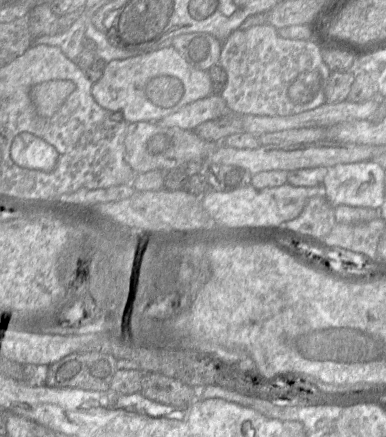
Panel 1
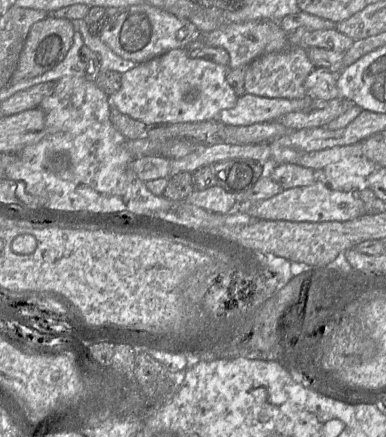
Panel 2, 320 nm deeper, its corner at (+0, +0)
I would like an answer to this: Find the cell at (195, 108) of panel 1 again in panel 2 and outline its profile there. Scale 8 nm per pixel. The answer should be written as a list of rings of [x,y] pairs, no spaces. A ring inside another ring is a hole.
[[[252,94],[238,97],[236,105],[222,110],[217,120],[224,125],[249,126],[255,123],[277,121],[283,115],[310,105],[308,96],[302,99],[267,98]]]

